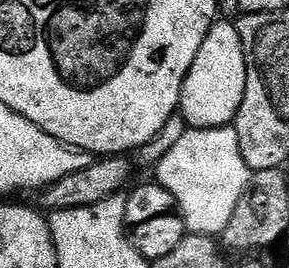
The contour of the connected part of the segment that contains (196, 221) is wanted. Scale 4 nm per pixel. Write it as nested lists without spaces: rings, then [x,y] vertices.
[[[235,127],[227,128],[188,128],[172,144],[172,149],[160,160],[156,168],[155,179],[170,194],[174,194],[176,205],[179,206],[184,216],[184,226],[189,233],[198,236],[215,237],[222,228],[222,212],[220,216],[220,180],[247,181],[250,169],[240,153],[238,146],[238,134]]]

